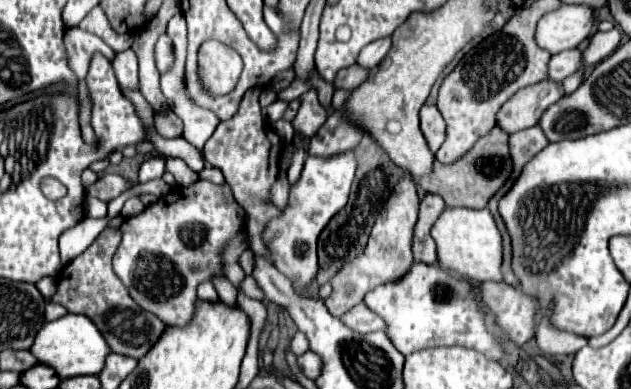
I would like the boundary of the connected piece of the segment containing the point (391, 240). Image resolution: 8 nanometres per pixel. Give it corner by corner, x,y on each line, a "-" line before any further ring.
404,176
396,184
392,196
386,200
382,212
378,214
378,220
370,232
364,252
358,254
352,262
348,262
342,270
338,270
330,280
332,294
324,300
324,304
332,316
340,318
350,308
364,302
366,292
382,284
398,282
402,276
406,276
406,272
410,272
410,266
414,264
412,238
414,238
414,224
418,220
418,204
420,200
416,194
416,184
410,176

